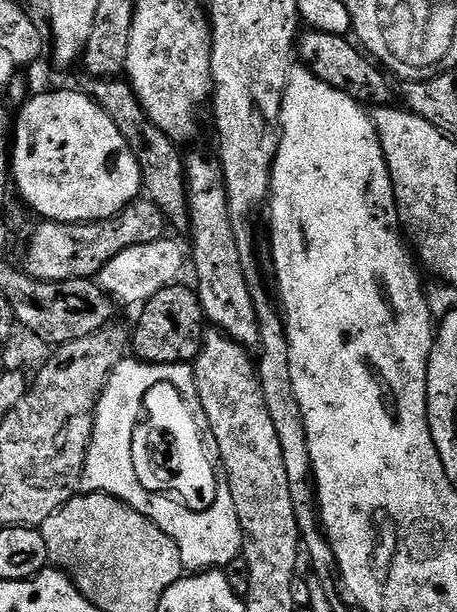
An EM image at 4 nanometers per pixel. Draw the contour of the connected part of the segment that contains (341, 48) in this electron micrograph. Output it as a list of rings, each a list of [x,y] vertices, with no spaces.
[[[306,31],[297,38],[296,53],[297,56],[302,56],[301,64],[305,68],[324,83],[336,87],[336,91],[344,91],[353,101],[371,101],[371,106],[381,107],[395,100],[394,85],[385,77],[387,74],[365,52],[360,51],[359,46],[349,36],[337,37]]]

